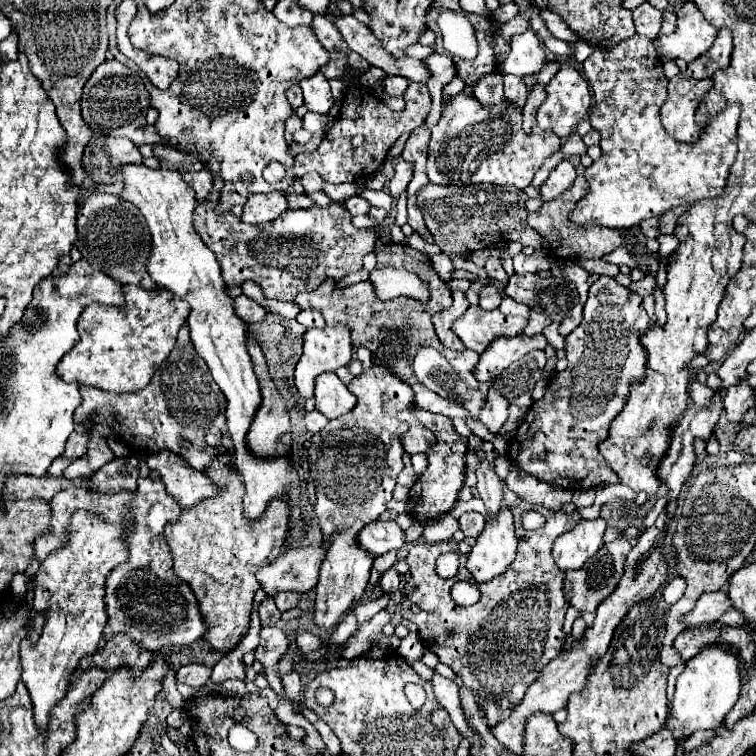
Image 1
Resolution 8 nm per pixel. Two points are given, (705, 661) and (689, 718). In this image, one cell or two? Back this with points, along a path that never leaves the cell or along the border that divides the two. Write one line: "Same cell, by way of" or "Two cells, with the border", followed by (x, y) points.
Same cell, by way of (700, 690)

